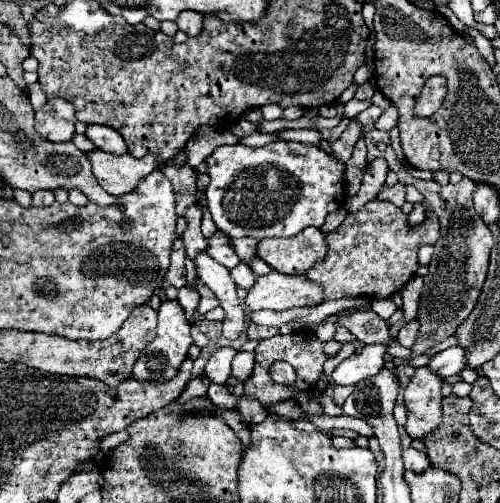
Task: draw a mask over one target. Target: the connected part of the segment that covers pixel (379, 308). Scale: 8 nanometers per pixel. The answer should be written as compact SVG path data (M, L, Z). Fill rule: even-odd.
M388 299L388 301L372 301L370 309L376 315L380 315L382 319L390 319L390 315L394 313L394 303L392 303L392 299Z

